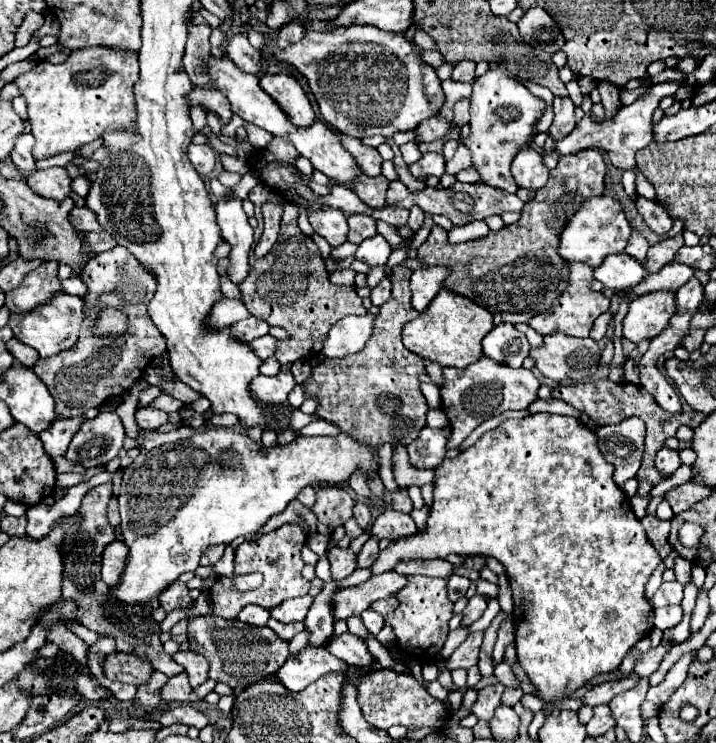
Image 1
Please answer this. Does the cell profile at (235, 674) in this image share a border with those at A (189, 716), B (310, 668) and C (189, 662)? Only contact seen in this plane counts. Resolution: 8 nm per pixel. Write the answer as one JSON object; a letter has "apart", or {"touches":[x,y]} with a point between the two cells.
{"A":"apart","B":{"touches":[282,665]},"C":{"touches":[205,657]}}

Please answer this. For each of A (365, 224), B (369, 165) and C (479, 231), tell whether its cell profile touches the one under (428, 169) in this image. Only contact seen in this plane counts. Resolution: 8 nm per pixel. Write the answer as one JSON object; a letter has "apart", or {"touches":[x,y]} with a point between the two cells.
{"A":"apart","B":"apart","C":"apart"}

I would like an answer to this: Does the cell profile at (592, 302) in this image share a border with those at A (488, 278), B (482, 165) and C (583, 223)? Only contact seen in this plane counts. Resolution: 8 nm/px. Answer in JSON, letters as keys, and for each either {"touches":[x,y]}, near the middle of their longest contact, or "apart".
{"A":{"touches":[558,297]},"B":"apart","C":{"touches":[583,263]}}

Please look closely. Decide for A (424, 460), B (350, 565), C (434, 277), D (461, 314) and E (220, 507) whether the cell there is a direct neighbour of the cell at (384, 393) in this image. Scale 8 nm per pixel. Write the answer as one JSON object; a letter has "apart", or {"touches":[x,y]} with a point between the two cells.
{"A":{"touches":[416,437]},"B":"apart","C":{"touches":[411,294]},"D":{"touches":[407,347]},"E":{"touches":[358,440]}}

